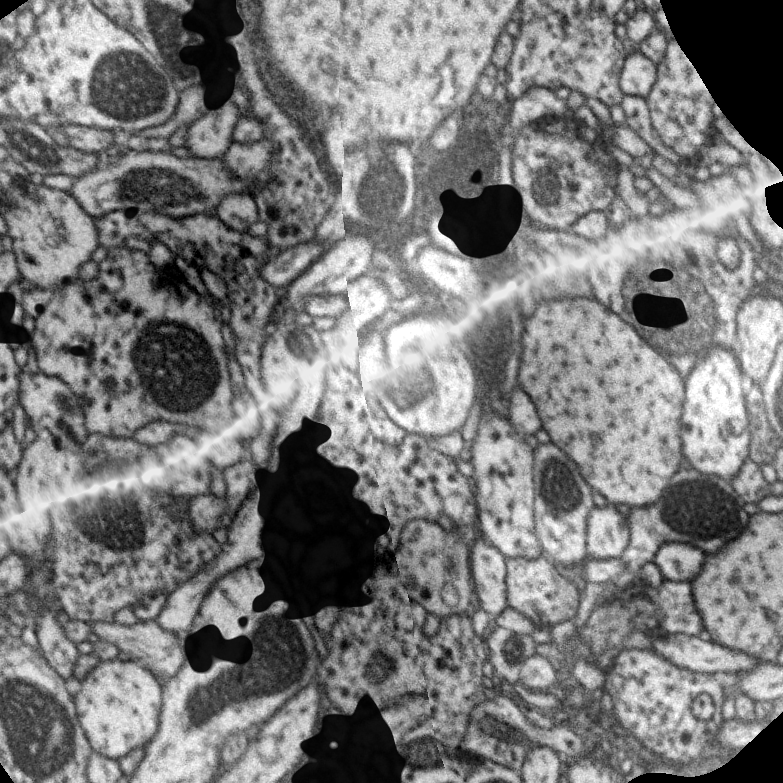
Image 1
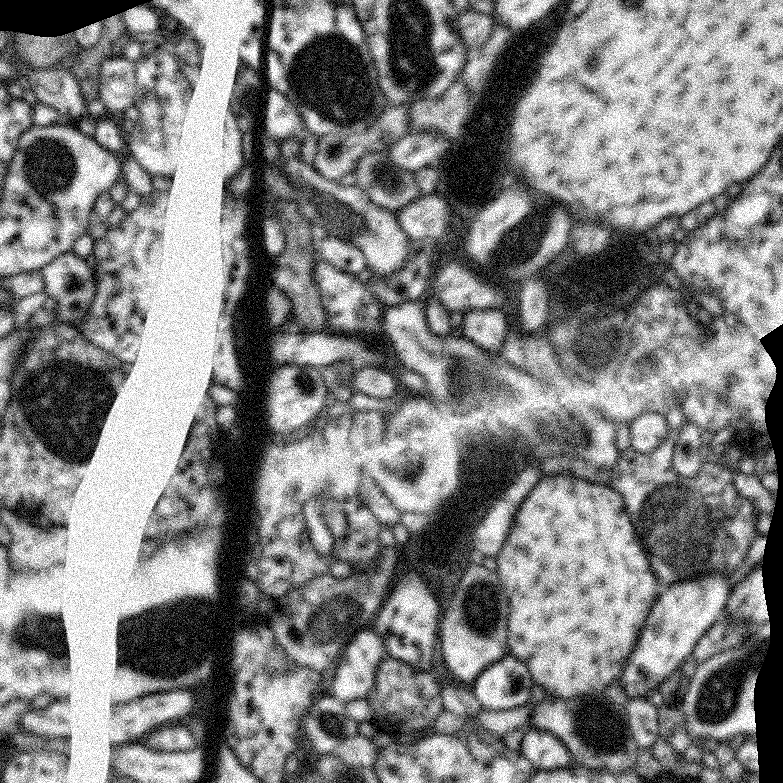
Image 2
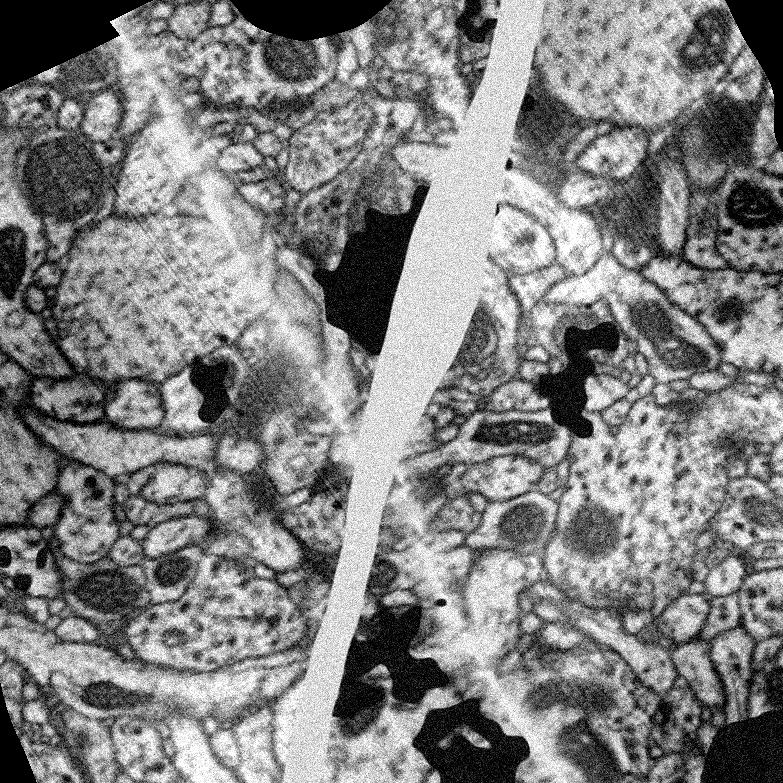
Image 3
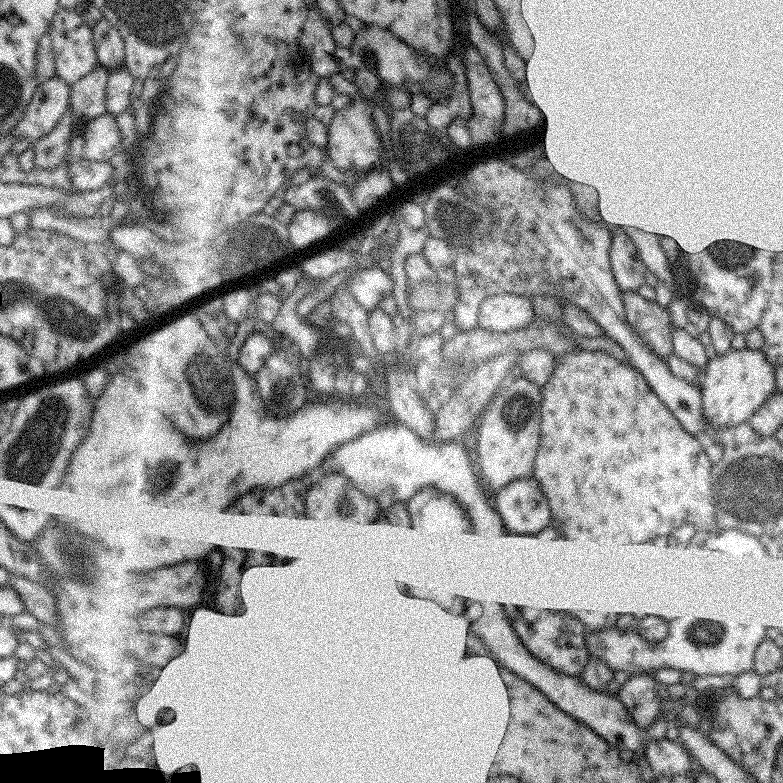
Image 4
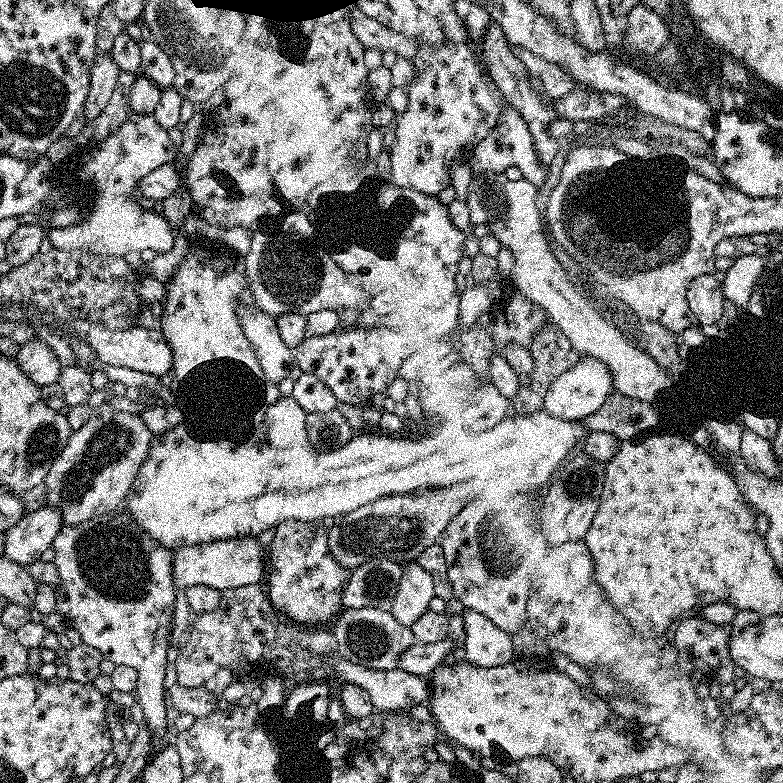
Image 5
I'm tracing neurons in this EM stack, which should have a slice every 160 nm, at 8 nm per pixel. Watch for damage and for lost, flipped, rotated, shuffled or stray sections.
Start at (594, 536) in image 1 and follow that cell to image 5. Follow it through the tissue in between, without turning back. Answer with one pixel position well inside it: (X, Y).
(570, 566)

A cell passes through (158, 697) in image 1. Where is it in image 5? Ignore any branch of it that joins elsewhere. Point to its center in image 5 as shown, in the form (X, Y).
(16, 437)

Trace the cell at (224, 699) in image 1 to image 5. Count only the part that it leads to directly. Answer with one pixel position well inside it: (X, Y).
(197, 486)

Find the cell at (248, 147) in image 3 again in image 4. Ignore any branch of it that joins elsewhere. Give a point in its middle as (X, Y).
(691, 351)

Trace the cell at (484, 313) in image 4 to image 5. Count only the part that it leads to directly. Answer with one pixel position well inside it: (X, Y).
(580, 392)

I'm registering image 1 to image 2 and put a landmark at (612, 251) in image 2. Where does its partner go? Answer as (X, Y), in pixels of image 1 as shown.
(456, 117)

